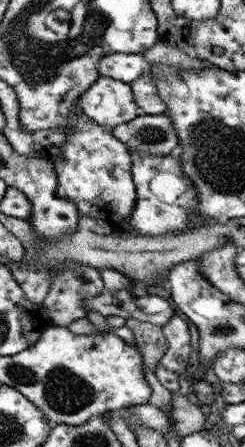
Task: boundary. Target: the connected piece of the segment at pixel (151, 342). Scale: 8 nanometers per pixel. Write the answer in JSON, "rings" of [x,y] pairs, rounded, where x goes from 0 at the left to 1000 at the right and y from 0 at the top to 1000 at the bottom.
{"rings":[[[555,711],[514,714],[510,725],[531,734],[551,754],[551,770],[563,774],[571,790],[580,790],[588,812],[600,821],[629,814],[633,830],[641,812],[682,783],[678,749],[669,749],[665,734],[633,725],[580,720],[580,716],[555,716]]]}

